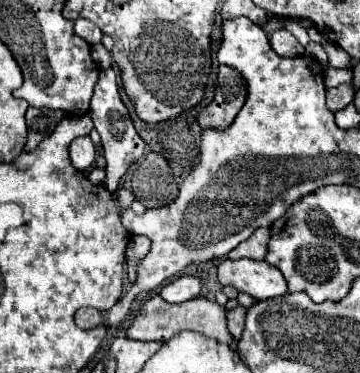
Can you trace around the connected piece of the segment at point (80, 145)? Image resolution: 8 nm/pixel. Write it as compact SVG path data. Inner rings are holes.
M78 137L72 145L70 145L70 161L78 171L86 171L92 163L94 163L96 151L94 151L94 143L92 139L86 137Z

